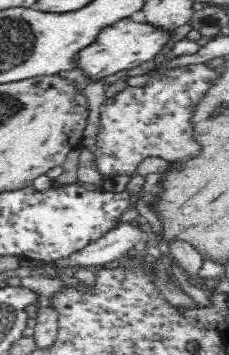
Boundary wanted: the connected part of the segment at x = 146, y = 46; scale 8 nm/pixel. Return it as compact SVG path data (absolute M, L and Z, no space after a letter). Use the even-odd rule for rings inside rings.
M122 19L102 30L99 39L78 55L78 69L88 75L92 81L100 81L102 78L112 79L128 69L154 59L174 37L174 33L176 33L175 29L168 30L146 20Z

